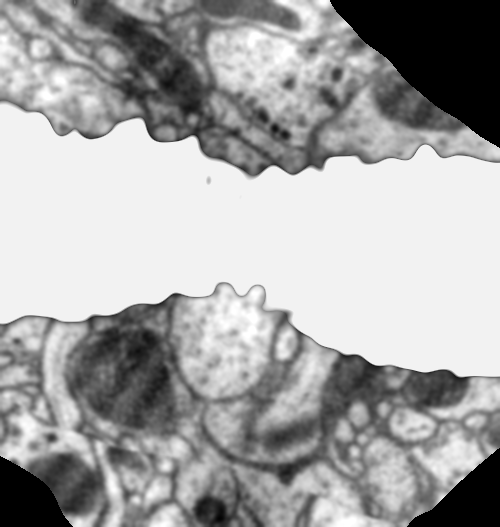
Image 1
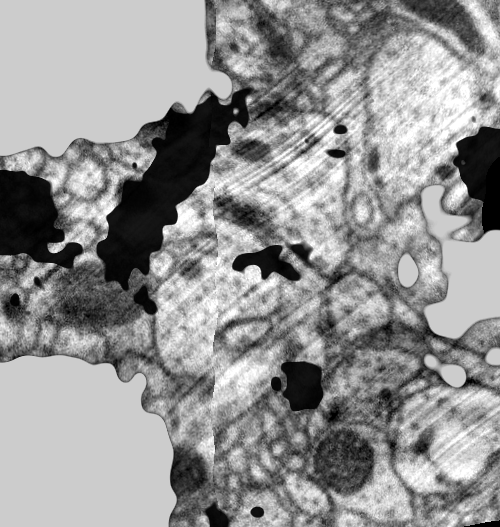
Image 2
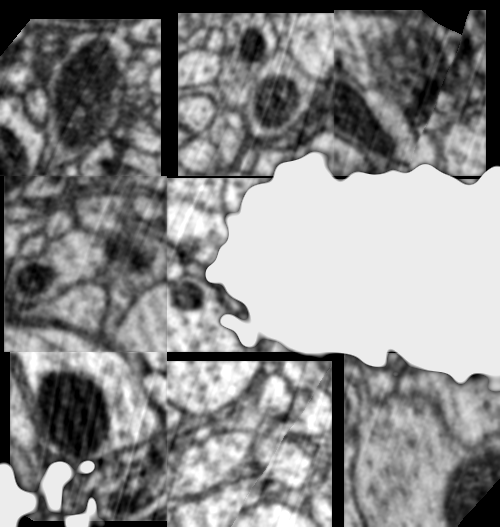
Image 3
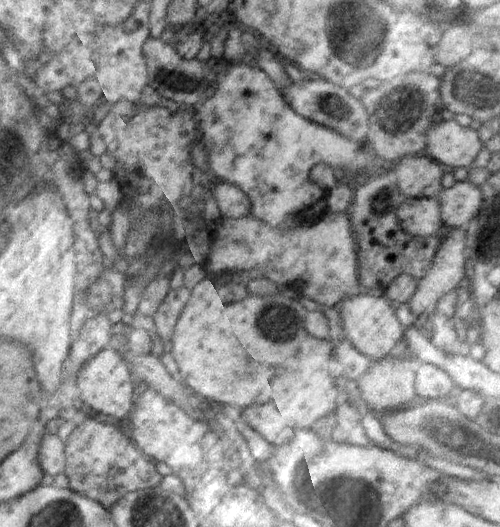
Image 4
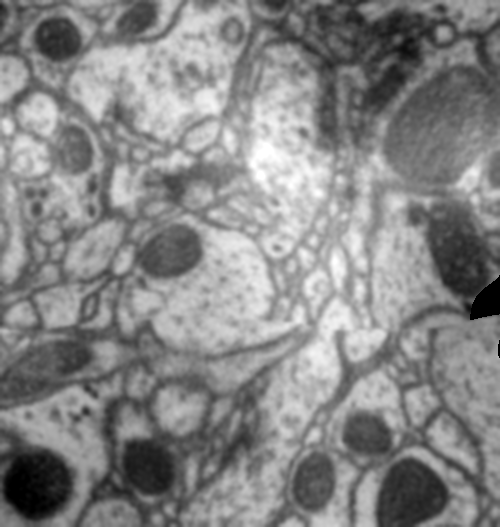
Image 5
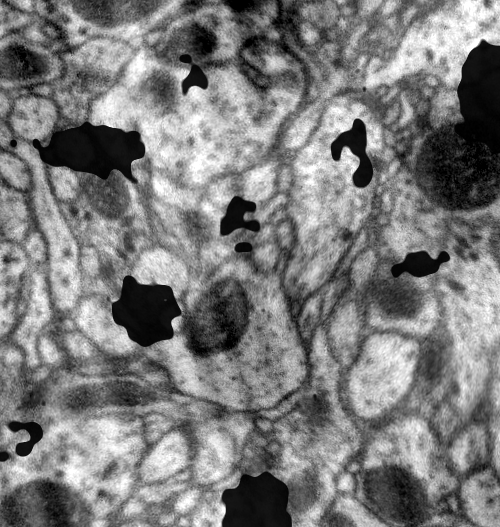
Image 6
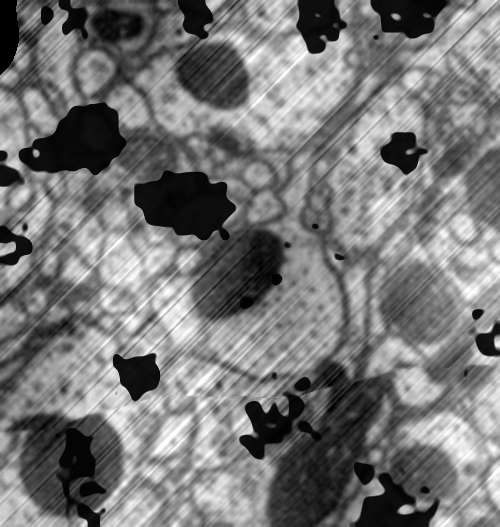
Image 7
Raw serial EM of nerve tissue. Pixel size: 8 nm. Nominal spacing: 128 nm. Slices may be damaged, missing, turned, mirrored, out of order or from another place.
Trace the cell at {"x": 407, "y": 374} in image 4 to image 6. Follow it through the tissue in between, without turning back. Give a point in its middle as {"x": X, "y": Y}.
{"x": 119, "y": 342}

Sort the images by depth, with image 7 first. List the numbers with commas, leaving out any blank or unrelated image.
7, 6, 5, 4, 3, 2, 1

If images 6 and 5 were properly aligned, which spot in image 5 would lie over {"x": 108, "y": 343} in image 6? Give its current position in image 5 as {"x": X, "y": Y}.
{"x": 55, "y": 302}

